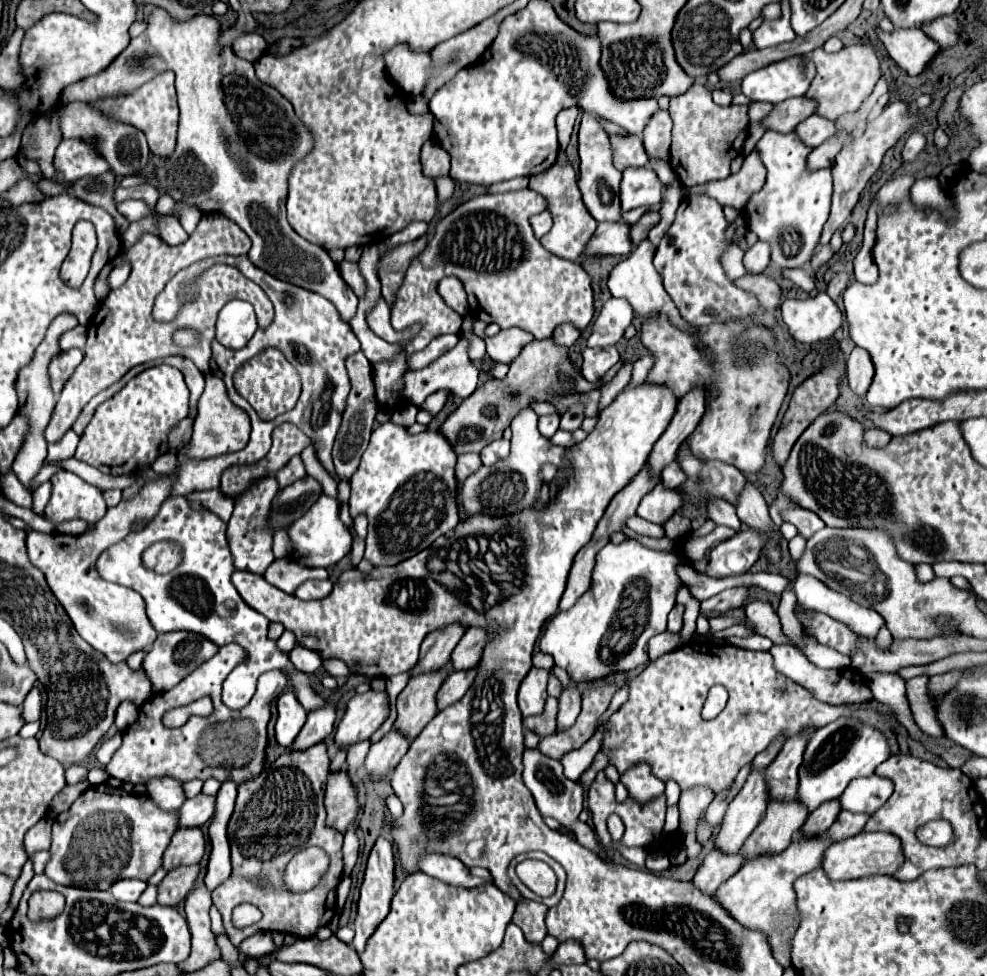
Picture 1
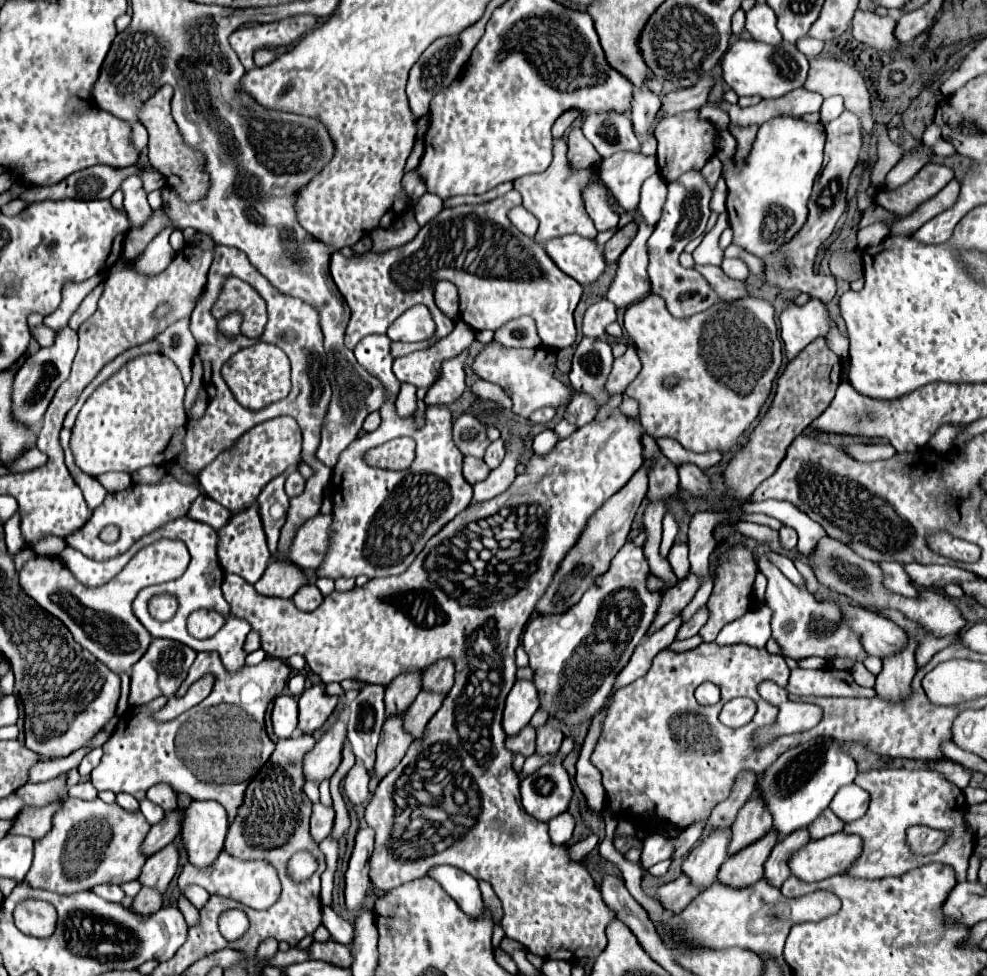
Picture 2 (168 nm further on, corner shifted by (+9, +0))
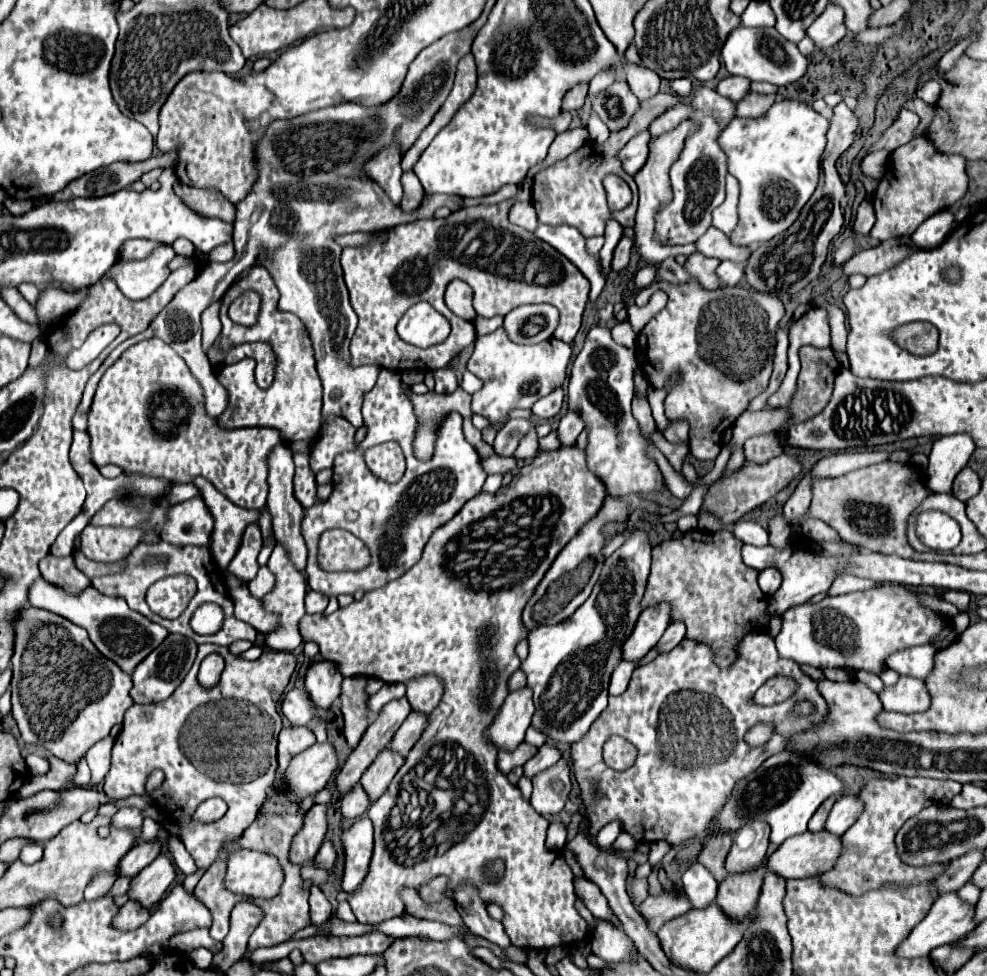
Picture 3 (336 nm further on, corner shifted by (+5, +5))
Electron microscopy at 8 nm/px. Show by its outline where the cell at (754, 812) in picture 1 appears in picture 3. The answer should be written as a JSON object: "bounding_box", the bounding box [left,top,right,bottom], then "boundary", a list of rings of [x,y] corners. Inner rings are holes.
{"bounding_box":[681,862,717,908],"boundary":[[[691,862],[685,868],[681,882],[693,908],[705,908],[717,896],[717,880],[713,872],[699,862]]]}

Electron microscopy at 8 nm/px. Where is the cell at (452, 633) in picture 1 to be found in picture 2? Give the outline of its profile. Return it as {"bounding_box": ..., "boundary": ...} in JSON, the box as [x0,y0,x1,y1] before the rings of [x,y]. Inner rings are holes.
{"bounding_box":[385,673,421,713],"boundary":[[[403,673],[387,685],[385,691],[385,713],[403,713],[415,701],[421,691],[421,673]]]}

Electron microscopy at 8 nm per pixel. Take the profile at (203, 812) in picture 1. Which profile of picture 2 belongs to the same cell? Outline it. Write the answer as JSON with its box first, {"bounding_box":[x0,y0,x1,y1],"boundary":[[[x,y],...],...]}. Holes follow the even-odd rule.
{"bounding_box":[143,809,181,857],"boundary":[[[175,809],[163,817],[159,825],[153,825],[143,841],[143,855],[149,857],[169,845],[181,833],[181,809]]]}

